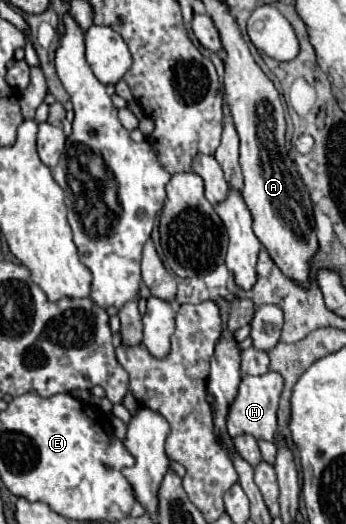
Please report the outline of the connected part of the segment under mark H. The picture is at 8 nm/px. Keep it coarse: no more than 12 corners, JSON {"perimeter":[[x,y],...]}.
{"perimeter":[[243,376],[227,412],[231,438],[275,440],[283,378]]}

